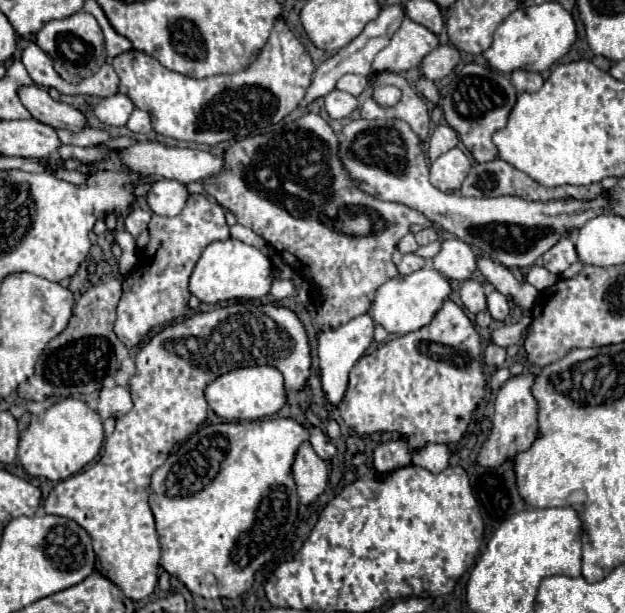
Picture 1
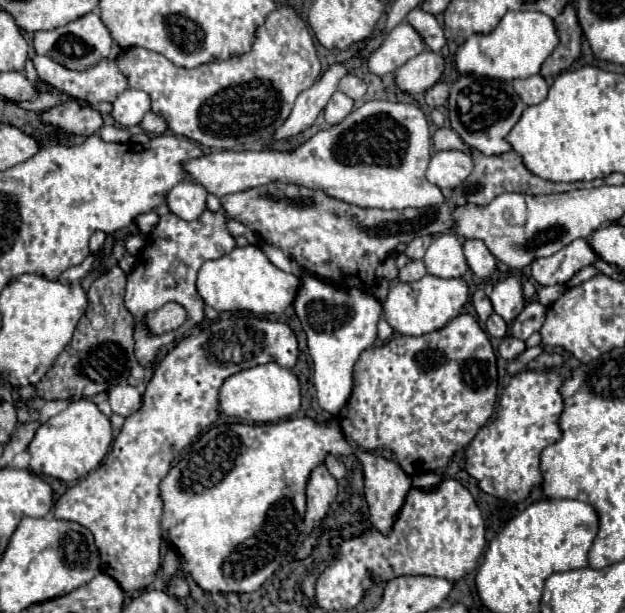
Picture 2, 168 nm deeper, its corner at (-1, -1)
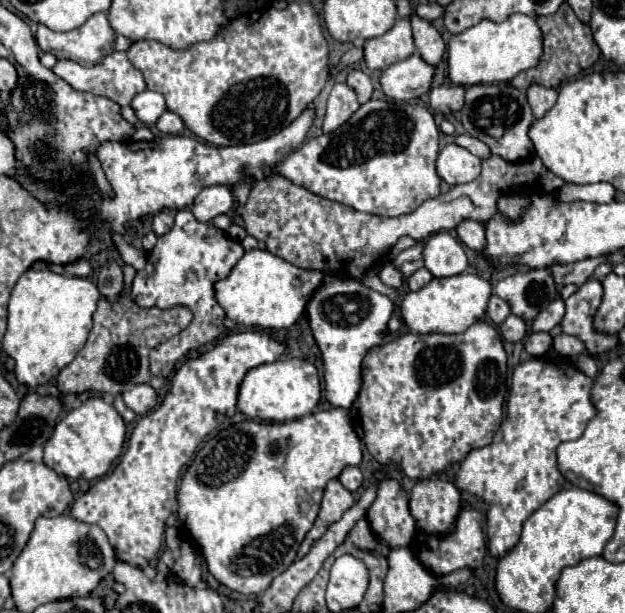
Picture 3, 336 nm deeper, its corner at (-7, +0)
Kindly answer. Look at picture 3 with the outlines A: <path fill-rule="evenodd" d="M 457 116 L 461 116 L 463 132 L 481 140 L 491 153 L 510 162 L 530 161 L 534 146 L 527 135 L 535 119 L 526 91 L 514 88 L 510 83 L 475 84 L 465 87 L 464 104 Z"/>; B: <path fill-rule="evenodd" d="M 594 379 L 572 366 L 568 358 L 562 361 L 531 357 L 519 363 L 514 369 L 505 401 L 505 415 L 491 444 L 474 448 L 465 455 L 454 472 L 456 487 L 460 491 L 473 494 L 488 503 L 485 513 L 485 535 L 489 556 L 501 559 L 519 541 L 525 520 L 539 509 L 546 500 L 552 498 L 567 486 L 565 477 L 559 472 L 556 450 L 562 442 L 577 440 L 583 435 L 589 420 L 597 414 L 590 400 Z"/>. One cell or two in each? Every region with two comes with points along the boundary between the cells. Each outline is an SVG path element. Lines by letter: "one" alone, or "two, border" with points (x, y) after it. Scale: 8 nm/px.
A: one
B: one

